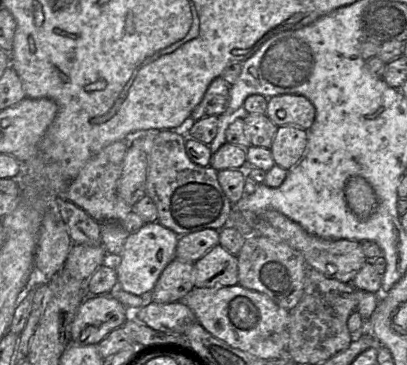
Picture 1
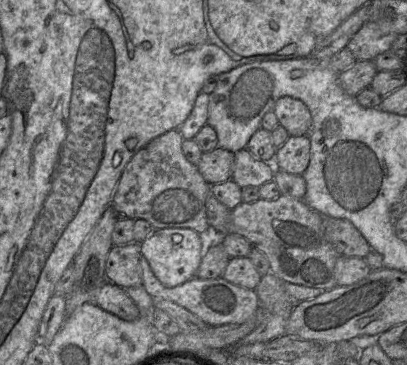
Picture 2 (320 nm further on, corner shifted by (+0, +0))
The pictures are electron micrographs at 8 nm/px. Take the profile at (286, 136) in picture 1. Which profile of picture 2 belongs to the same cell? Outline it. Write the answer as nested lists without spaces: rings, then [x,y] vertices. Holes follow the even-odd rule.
[[[290,136],[280,148],[277,148],[273,165],[287,173],[302,175],[308,167],[309,160],[309,136]]]

